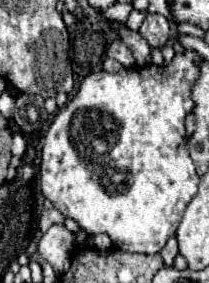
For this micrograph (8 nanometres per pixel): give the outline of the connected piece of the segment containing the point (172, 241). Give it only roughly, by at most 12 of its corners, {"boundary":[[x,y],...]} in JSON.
{"boundary":[[169,237],[167,245],[163,247],[161,255],[165,265],[173,265],[177,249],[177,237]]}

